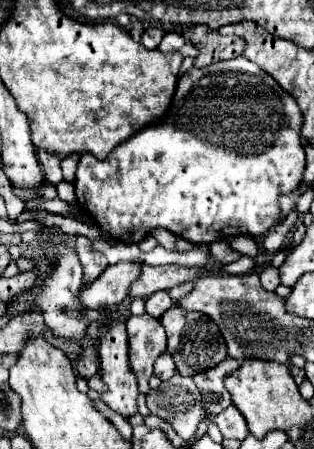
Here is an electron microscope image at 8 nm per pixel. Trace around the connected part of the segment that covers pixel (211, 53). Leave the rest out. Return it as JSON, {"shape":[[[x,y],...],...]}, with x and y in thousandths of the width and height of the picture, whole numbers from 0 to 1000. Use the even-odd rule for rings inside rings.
{"shape":[[[656,53],[611,58],[580,71],[637,111],[618,147],[662,147],[675,138],[707,138],[752,129],[777,116],[783,89],[764,80],[707,80],[694,67],[669,67]]]}

